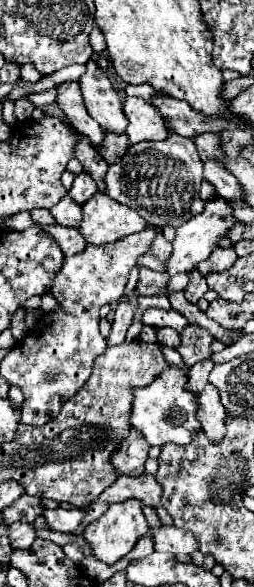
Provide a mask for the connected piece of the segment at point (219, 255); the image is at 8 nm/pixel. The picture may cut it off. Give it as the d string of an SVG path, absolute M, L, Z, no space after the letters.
M229 247L229 249L213 249L211 257L197 265L197 271L201 275L213 273L213 271L225 271L235 263L235 259L237 259L237 253L235 253L233 247Z

